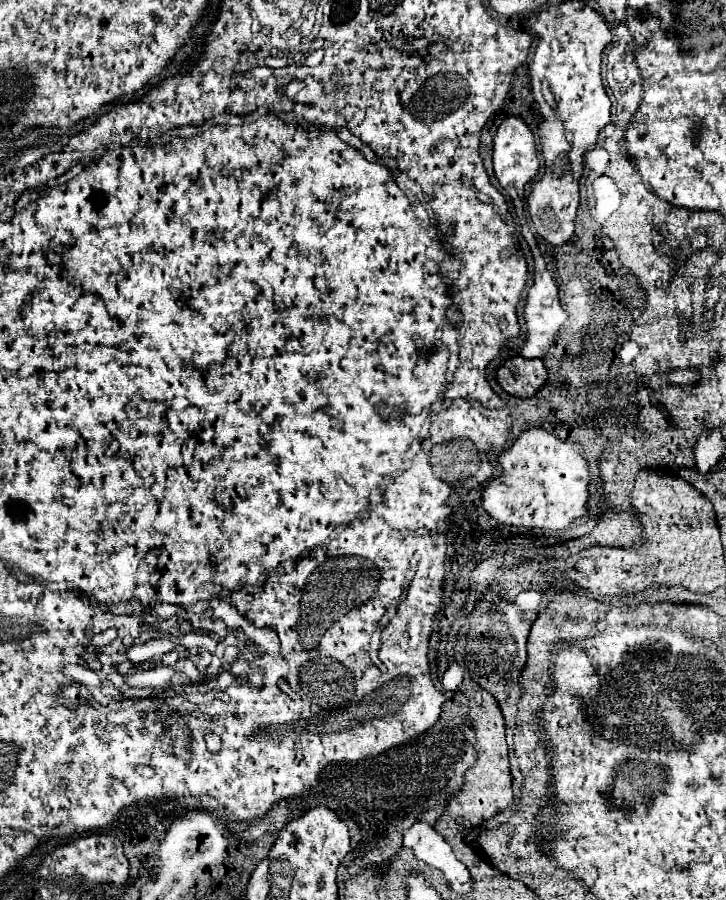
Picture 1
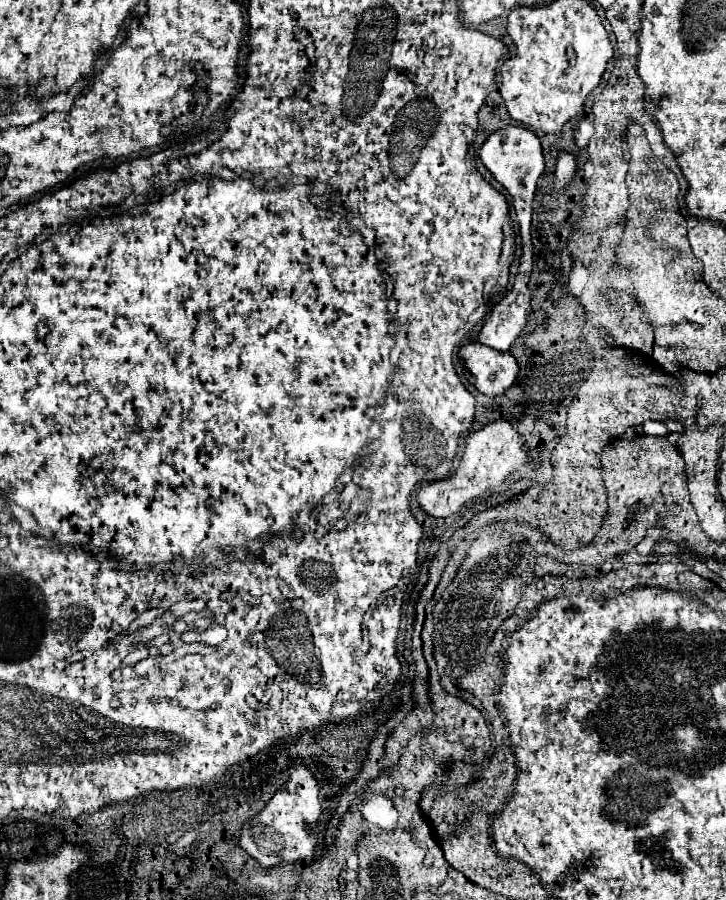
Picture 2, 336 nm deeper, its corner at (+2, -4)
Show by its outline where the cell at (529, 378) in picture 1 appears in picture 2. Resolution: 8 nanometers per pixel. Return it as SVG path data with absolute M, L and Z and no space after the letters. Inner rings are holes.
M480 343L464 345L460 357L470 371L468 381L484 395L502 395L514 385L520 371L512 353L494 351Z

